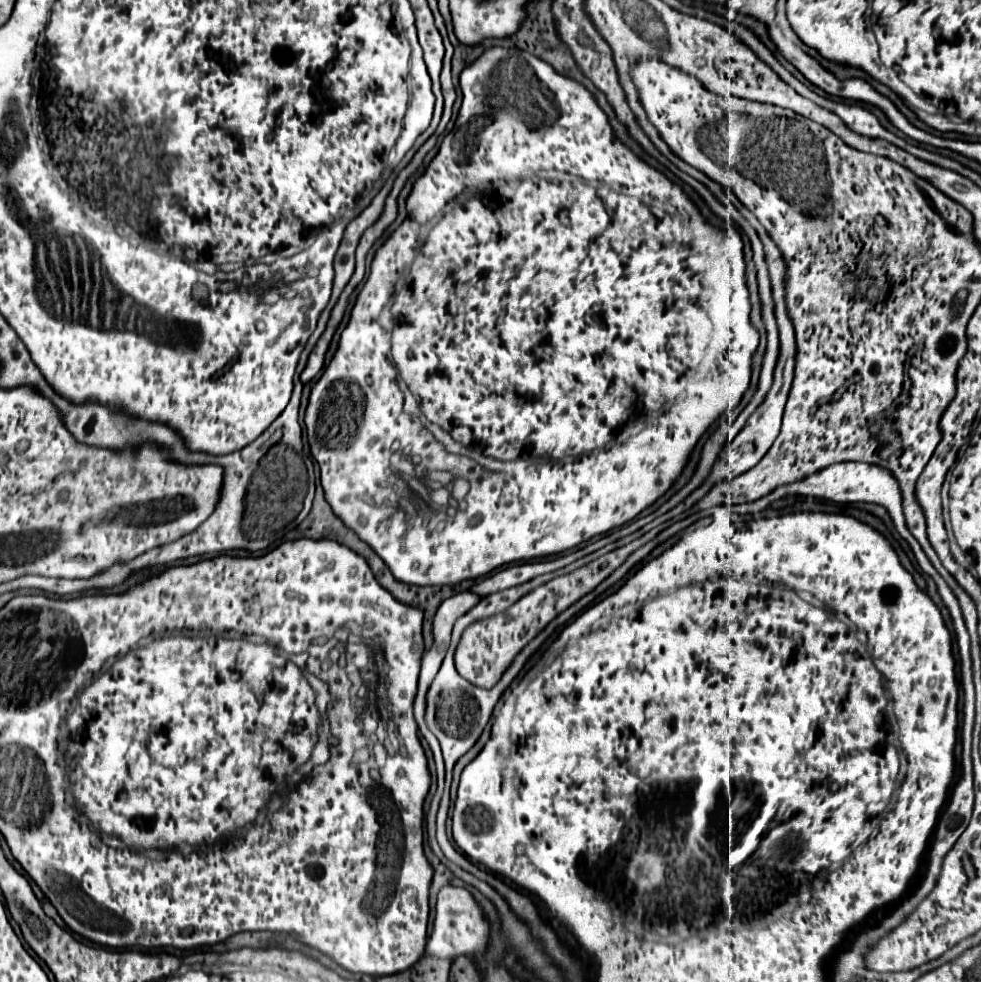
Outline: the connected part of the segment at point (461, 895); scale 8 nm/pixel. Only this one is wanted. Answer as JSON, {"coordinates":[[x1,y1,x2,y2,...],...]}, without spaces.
{"coordinates":[[453,885,441,887,437,895,433,937,429,937,425,945,425,953,439,959,459,957,459,955,477,955,485,949,487,937,489,937,489,923,483,919,481,909,477,907,473,895,463,887,453,887]]}

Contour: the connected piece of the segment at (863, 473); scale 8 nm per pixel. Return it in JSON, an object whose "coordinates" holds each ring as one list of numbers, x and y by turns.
{"coordinates":[[845,461,839,465,829,465,827,469,819,471,819,473,811,473,811,477,803,477,803,481,795,481,791,485,781,485,779,489,771,491,767,497,761,497,759,501,753,503,753,507,765,507,775,499,781,499,785,495,811,495,811,497,819,497,819,499,831,499,835,503,857,503,857,501,865,501,865,503,877,503,883,505,891,517,897,521,897,531,901,533,901,537,905,537,909,541,909,531,907,531,907,523,903,517,903,503,901,503,901,495,899,495,899,481,895,481,891,477,889,469,879,469,877,465,871,463,861,463,861,461]]}

